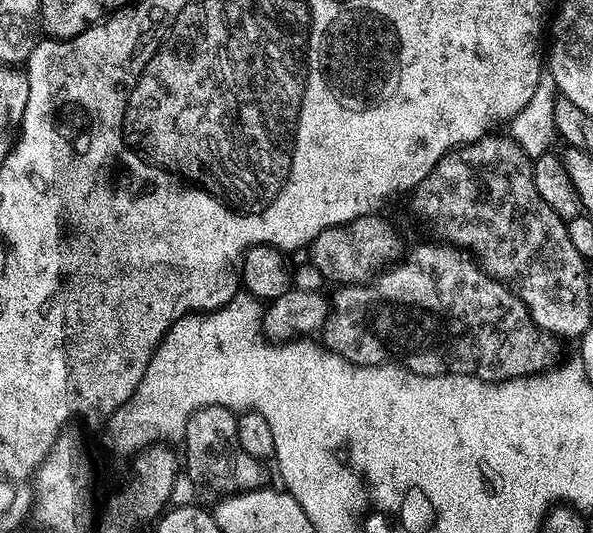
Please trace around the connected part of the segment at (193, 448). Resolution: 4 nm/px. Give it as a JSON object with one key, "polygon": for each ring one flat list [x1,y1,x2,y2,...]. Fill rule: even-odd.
{"polygon":[[219,405,195,409,193,415,186,418,184,473,200,488,207,489,210,493,219,493,218,497,222,499,233,497,236,493,263,488,267,484,267,466,252,459,252,455,248,455,248,451,240,447,240,439,236,435,237,426,235,410]]}

